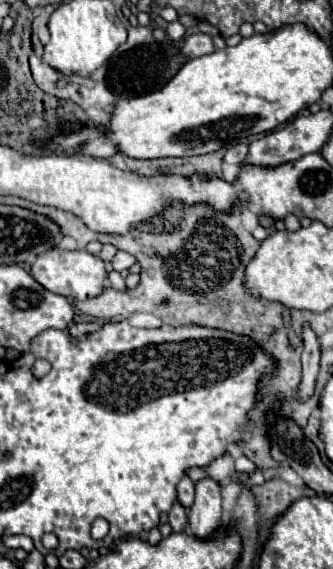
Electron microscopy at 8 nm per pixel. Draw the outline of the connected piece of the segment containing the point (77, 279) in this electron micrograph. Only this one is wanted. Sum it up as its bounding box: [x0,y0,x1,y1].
[31,249,107,301]

